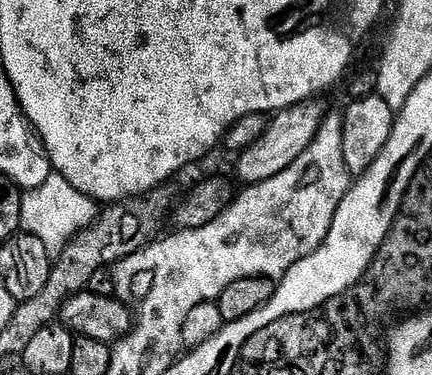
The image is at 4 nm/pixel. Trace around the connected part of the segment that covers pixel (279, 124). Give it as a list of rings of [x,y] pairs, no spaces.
[[[321,100],[302,101],[299,105],[289,105],[286,109],[278,110],[270,117],[268,131],[264,131],[261,139],[252,143],[252,147],[248,147],[243,153],[237,154],[237,180],[242,180],[243,186],[259,185],[262,181],[272,179],[272,175],[280,175],[280,171],[292,167],[292,163],[296,163],[296,159],[300,159],[300,155],[308,151],[312,139],[316,139],[322,126],[324,108],[318,101]]]

